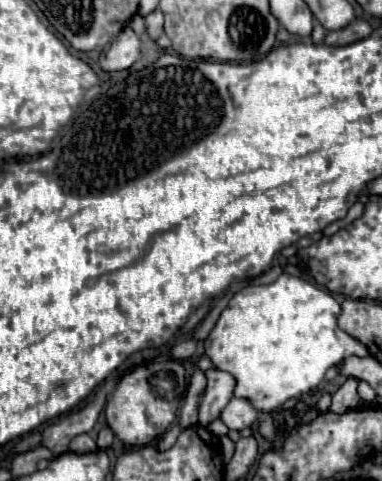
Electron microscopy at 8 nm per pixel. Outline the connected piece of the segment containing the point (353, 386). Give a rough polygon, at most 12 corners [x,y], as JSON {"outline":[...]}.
{"outline":[[347,379],[333,395],[331,413],[345,413],[359,405],[357,381]]}

